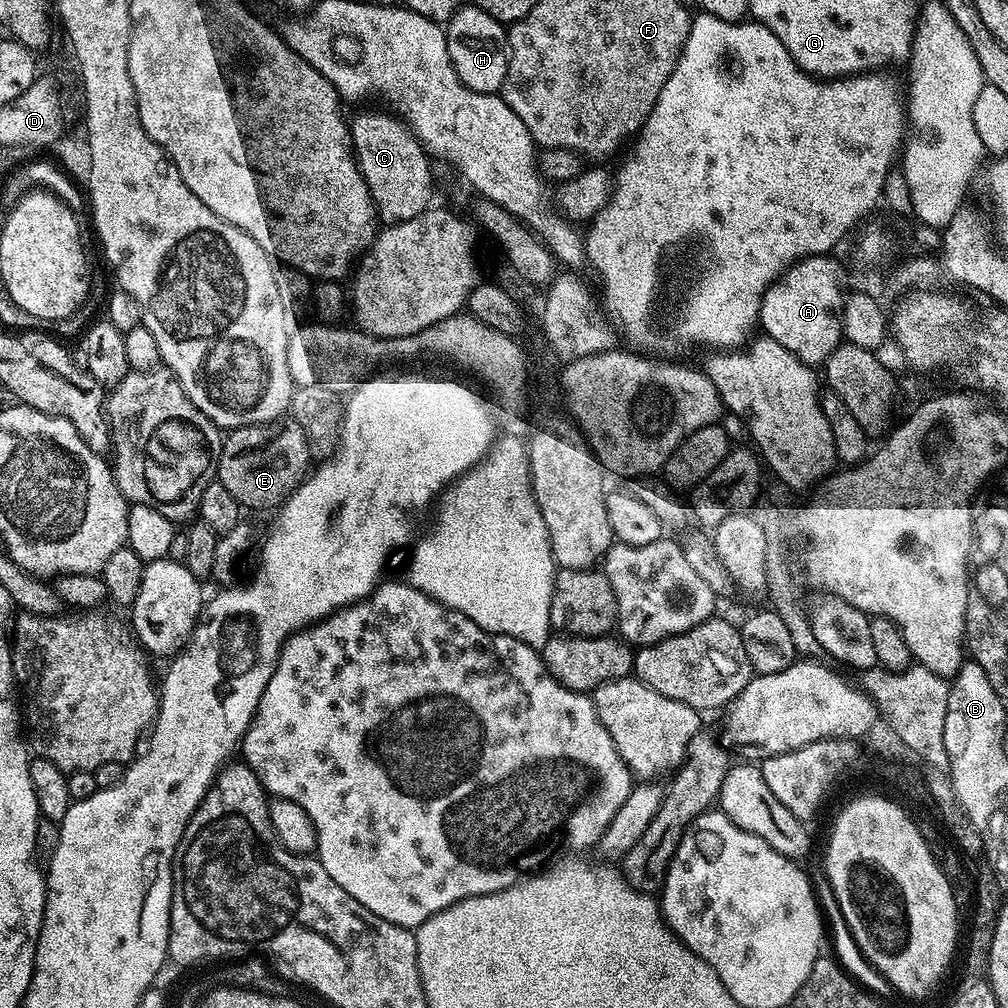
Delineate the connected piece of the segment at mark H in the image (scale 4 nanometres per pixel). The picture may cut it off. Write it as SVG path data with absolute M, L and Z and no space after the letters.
M465 3L446 22L450 62L461 82L475 92L499 93L508 73L508 28L486 10Z

